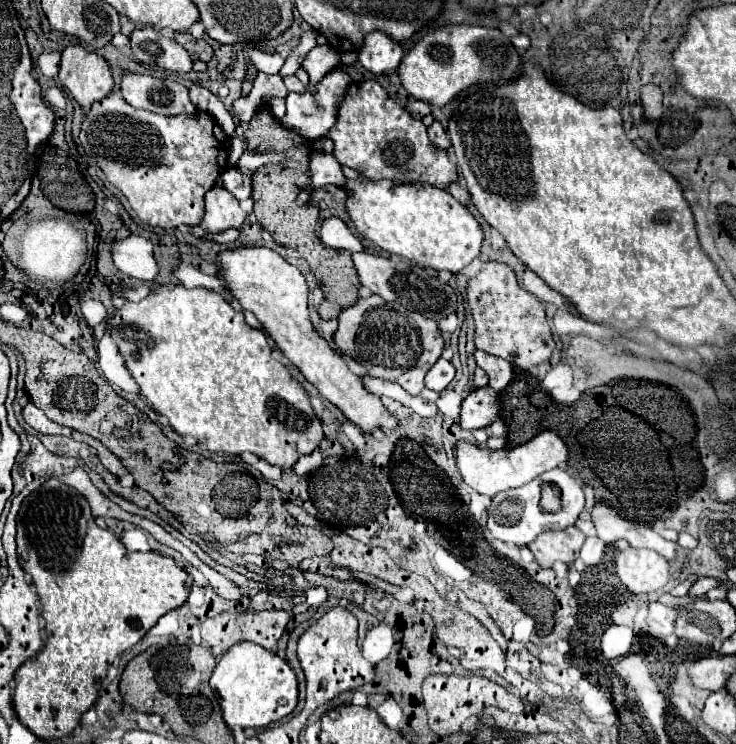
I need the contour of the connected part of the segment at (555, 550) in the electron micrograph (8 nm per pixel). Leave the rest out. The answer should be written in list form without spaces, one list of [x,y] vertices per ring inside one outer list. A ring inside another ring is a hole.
[[[568,526],[564,530],[542,532],[528,548],[536,556],[536,562],[544,568],[550,568],[556,560],[568,564],[578,558],[578,552],[584,544],[584,534],[576,526]]]

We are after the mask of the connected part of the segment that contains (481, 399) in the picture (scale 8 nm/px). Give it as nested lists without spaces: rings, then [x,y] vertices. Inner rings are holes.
[[[490,386],[476,388],[462,402],[460,426],[464,430],[486,428],[486,426],[490,426],[492,422],[496,422],[500,418],[498,412],[500,412],[498,394]]]

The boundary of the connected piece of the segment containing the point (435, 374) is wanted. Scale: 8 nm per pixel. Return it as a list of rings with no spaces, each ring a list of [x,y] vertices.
[[[438,358],[438,362],[426,374],[426,388],[434,392],[442,392],[452,382],[452,378],[454,378],[452,362]]]

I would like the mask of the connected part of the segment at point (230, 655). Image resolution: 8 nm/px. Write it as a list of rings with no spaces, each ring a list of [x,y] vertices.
[[[240,642],[224,652],[210,676],[210,688],[220,694],[224,722],[234,728],[262,728],[288,716],[298,702],[298,678],[286,658],[254,644]]]

